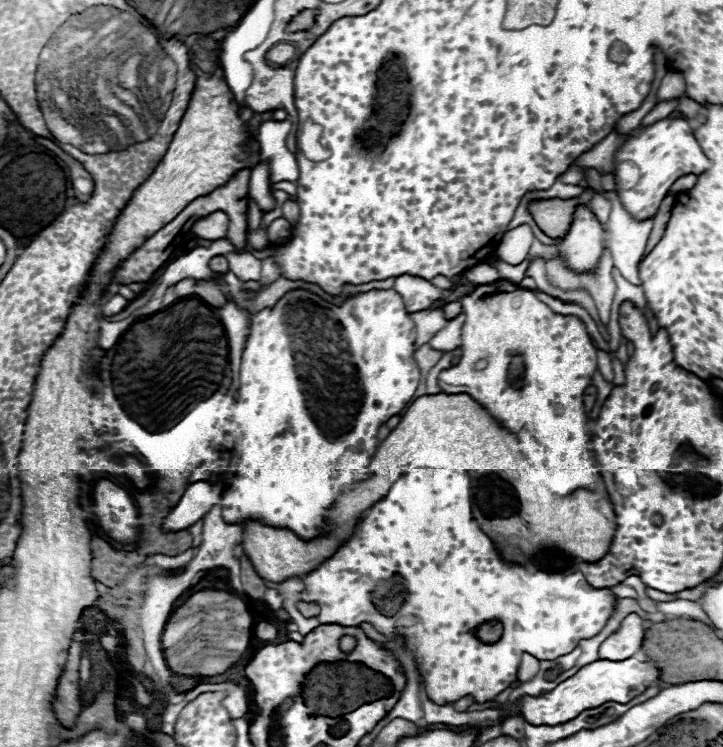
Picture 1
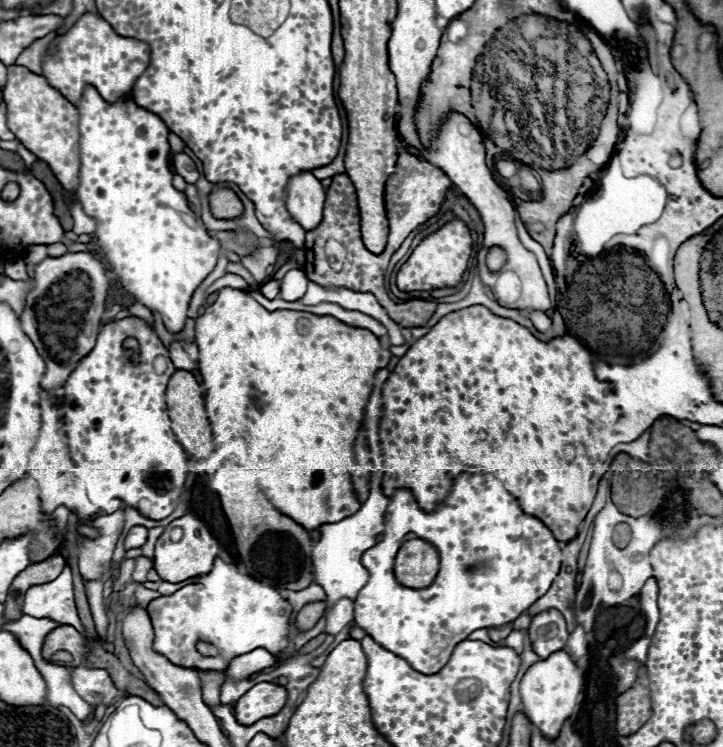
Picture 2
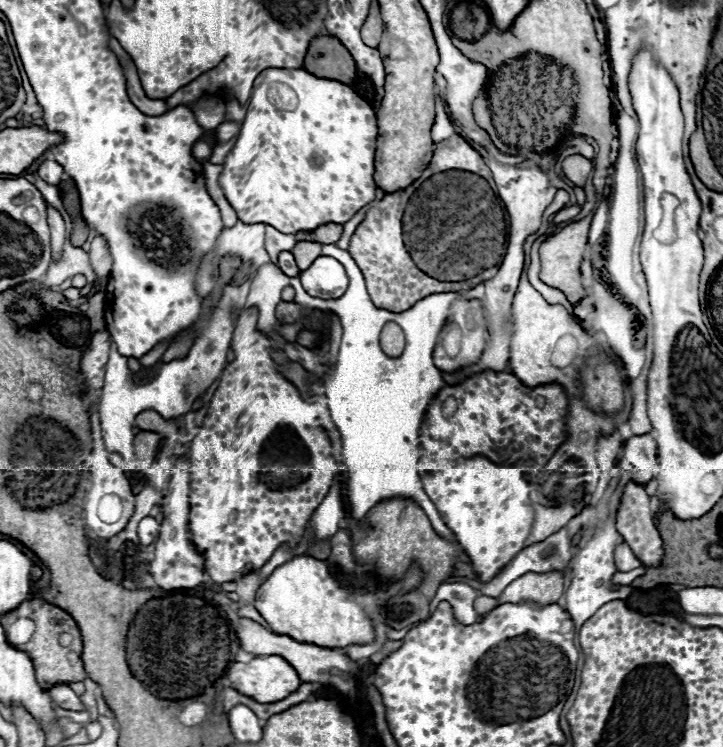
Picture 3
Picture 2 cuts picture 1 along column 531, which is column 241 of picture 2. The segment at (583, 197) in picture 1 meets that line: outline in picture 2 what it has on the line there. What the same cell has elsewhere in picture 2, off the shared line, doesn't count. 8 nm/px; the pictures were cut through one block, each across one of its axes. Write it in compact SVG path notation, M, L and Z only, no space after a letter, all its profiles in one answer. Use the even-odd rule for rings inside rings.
M216 188L208 194L210 212L214 218L238 218L242 214L242 202L230 188Z

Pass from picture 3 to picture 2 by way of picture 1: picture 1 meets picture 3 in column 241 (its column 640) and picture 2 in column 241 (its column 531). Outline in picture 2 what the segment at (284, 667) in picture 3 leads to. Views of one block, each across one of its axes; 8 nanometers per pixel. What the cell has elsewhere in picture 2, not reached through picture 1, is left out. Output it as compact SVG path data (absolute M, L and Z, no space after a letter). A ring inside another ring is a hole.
M260 682L236 702L234 712L240 724L250 726L252 722L258 722L260 718L278 714L284 708L286 700L288 700L286 688L272 682Z

